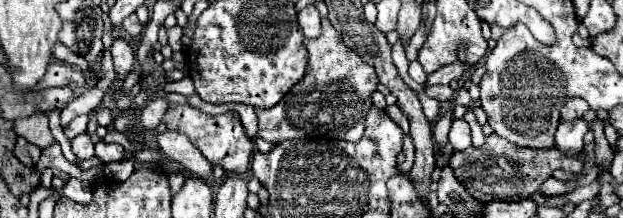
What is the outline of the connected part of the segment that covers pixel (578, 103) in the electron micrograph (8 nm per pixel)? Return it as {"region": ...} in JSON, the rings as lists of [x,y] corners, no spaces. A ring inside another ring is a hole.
{"region":[[[570,98],[570,100],[562,106],[562,120],[576,120],[576,118],[580,118],[586,110],[590,110],[590,106],[588,106],[582,98]]]}

